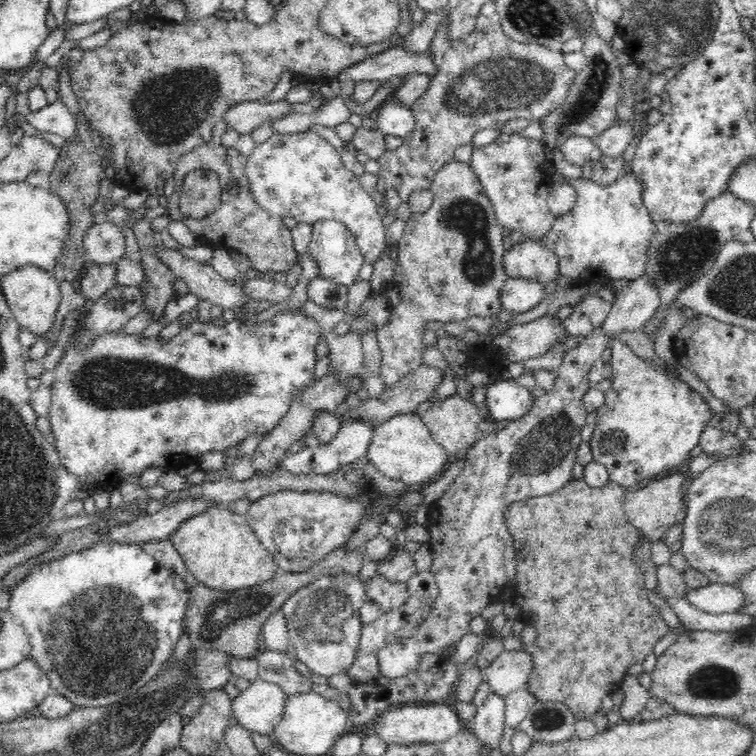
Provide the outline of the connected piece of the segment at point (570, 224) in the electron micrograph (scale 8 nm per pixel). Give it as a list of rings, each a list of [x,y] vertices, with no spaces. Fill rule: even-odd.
[[[553,170],[552,181],[568,182],[576,191],[574,208],[570,212],[566,212],[564,216],[556,217],[550,232],[542,239],[544,247],[550,249],[558,257],[559,274],[566,276],[573,283],[579,281],[584,285],[590,285],[592,282],[608,284],[612,278],[629,281],[641,278],[647,263],[652,236],[656,236],[656,232],[658,232],[658,223],[652,219],[650,212],[644,207],[642,185],[640,185],[636,174],[629,172],[608,186],[598,186],[592,180],[584,180],[582,177],[568,179]]]

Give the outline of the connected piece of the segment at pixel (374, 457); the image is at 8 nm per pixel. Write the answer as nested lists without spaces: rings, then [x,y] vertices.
[[[414,412],[397,414],[375,428],[368,446],[366,461],[384,476],[392,480],[401,480],[410,488],[416,488],[435,481],[453,458],[446,453],[441,444],[431,438],[422,417]]]

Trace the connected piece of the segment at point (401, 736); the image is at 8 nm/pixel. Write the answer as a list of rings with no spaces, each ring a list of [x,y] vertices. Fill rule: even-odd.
[[[428,703],[420,705],[393,706],[375,720],[376,734],[388,745],[399,744],[438,744],[450,740],[462,730],[463,722],[460,721],[453,705]]]

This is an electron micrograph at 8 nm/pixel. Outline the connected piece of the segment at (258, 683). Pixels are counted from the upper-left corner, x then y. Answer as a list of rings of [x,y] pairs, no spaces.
[[[257,679],[231,700],[231,715],[252,733],[272,735],[284,716],[286,700],[288,695],[280,686]]]

